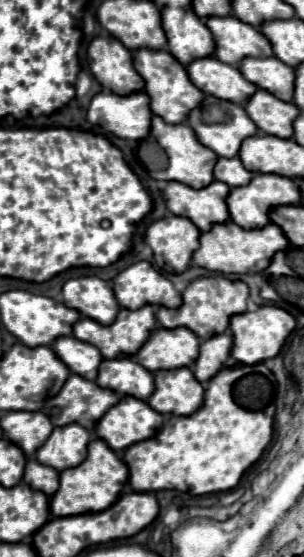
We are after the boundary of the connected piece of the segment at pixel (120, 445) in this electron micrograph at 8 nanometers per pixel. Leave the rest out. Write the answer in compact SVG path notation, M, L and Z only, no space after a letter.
M124 396L98 420L96 436L114 452L120 452L136 442L152 438L162 422L162 414L152 410L144 400Z

